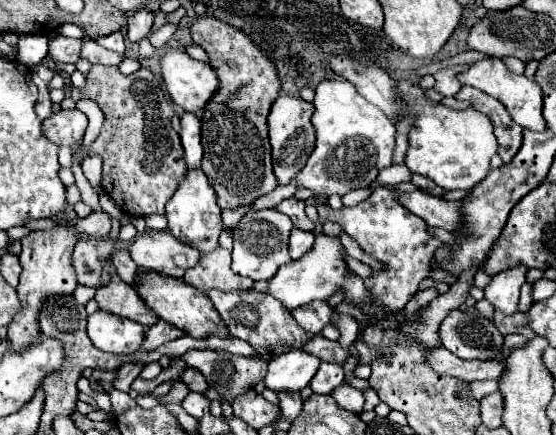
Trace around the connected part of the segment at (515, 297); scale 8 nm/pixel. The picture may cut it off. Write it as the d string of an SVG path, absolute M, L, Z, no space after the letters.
M514 267L494 275L490 285L484 287L484 297L504 315L514 315L518 311L520 287L524 283L526 271L526 267Z

